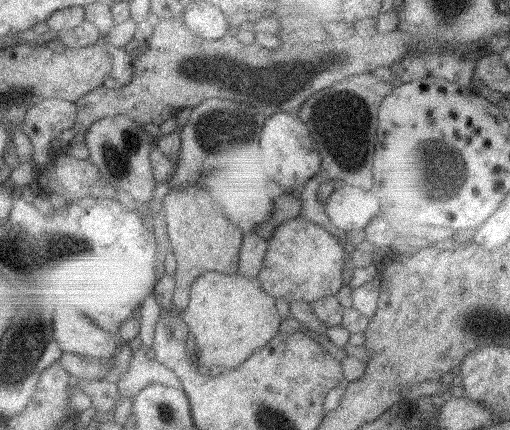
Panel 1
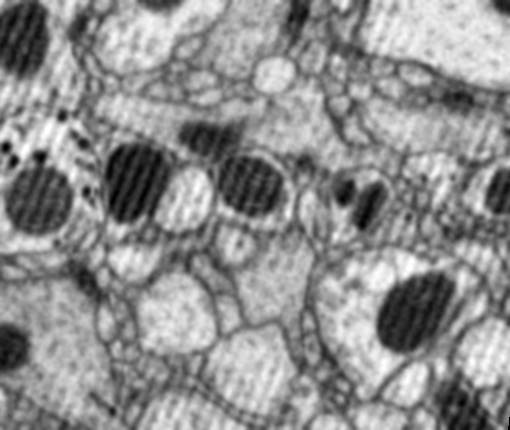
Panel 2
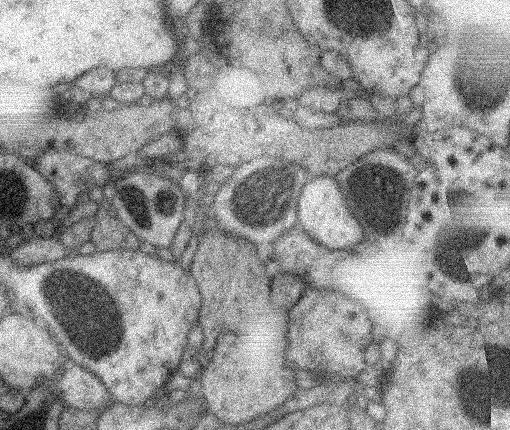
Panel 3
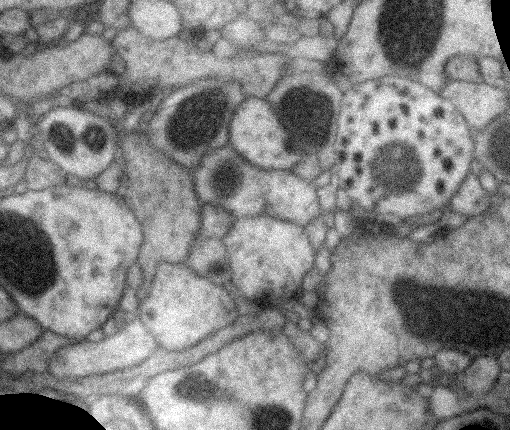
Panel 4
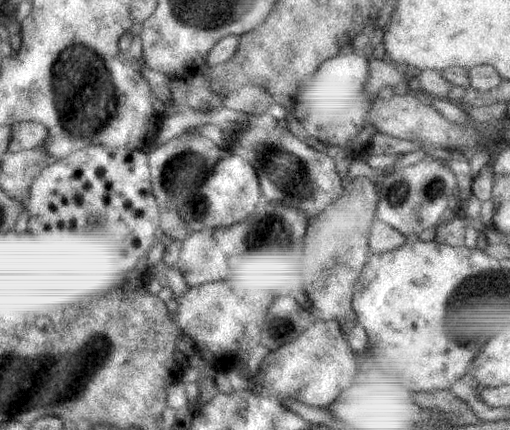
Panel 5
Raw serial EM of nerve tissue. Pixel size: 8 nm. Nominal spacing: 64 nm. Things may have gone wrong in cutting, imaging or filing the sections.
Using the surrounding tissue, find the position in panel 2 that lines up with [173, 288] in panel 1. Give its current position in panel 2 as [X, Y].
[305, 341]

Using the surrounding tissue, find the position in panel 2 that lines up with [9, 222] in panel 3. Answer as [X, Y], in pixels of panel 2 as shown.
[499, 222]

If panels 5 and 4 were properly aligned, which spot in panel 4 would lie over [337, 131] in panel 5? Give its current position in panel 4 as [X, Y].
[155, 71]

